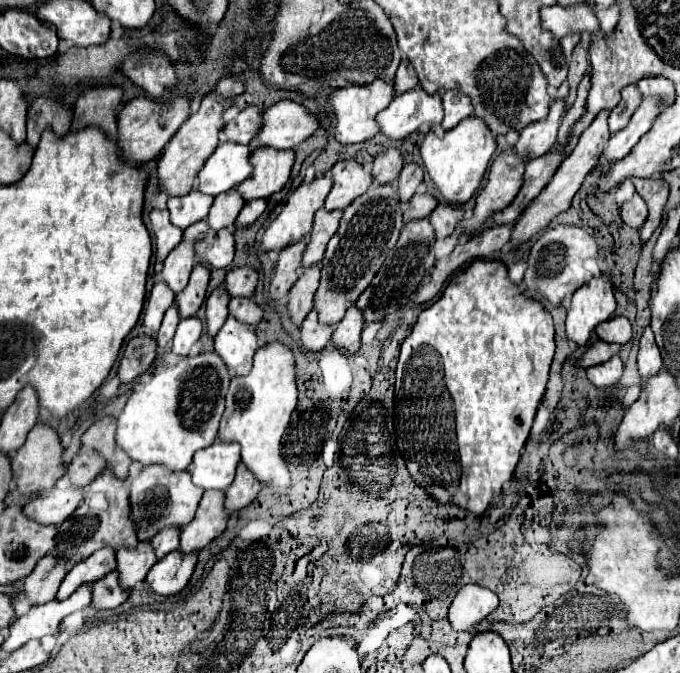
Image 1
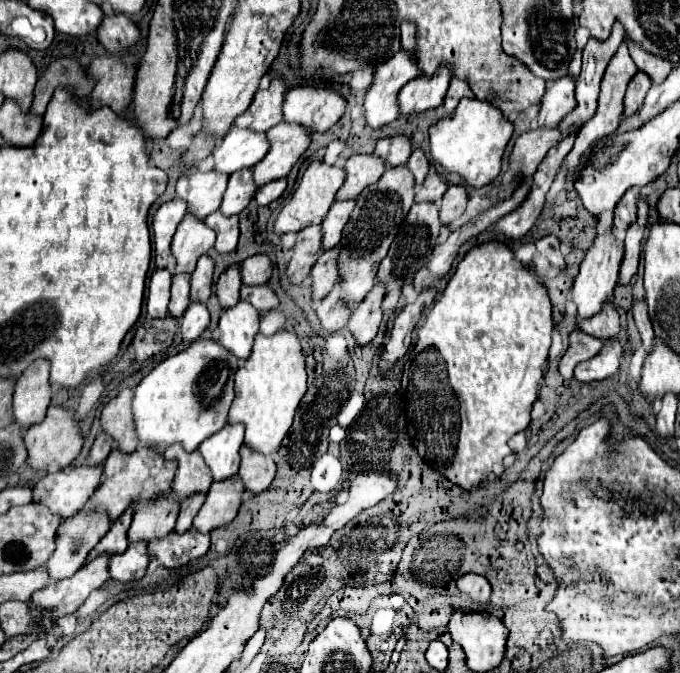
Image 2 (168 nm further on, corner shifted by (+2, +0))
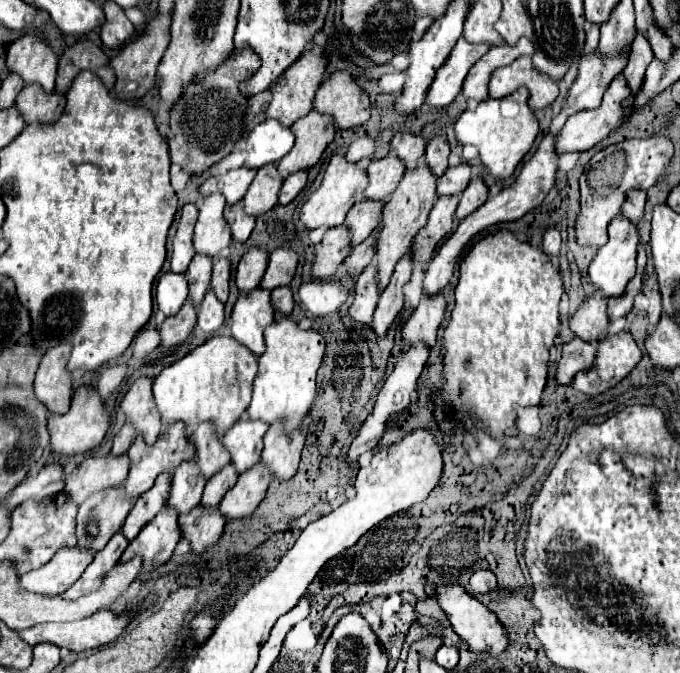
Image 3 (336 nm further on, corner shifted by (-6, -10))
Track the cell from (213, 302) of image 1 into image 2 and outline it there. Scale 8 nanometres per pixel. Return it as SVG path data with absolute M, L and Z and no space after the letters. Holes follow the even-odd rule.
M231 266L219 276L219 280L215 284L217 300L219 300L221 310L227 310L227 308L231 308L239 302L239 288L241 288L239 266Z

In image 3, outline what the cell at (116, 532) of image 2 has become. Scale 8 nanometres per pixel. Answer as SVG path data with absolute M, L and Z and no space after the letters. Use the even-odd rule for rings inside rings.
M159 474L159 480L155 480L155 488L151 492L145 492L139 496L135 506L131 508L125 524L123 524L123 534L127 534L127 540L133 540L139 530L153 520L157 512L161 512L167 504L169 498L169 488L171 488L171 476L169 474Z

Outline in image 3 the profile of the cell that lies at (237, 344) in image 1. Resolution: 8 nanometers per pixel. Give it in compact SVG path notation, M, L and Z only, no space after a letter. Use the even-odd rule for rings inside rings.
M257 286L251 292L241 292L231 312L233 338L261 356L265 350L263 330L273 322L273 318L275 308L271 304L271 290Z

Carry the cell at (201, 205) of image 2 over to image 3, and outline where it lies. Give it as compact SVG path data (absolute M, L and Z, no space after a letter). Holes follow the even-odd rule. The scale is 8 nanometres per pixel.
M247 166L229 170L223 176L205 180L205 184L199 188L199 192L203 196L209 196L213 192L221 192L227 198L227 204L235 204L245 196L249 184L255 178L255 172L257 172L255 168L247 168Z

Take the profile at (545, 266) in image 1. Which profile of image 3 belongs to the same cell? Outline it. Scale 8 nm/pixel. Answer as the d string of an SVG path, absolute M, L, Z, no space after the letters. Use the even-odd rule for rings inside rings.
M547 228L543 234L543 252L549 254L551 258L559 256L559 248L561 248L561 234L557 228Z

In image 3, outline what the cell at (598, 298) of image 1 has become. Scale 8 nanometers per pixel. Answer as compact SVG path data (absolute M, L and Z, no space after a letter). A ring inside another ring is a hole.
M621 214L615 216L615 220L611 220L611 224L609 224L609 240L607 240L607 244L597 250L597 256L589 266L589 278L591 278L593 286L605 294L605 298L619 296L625 290L627 282L635 276L637 244L639 244L637 226L629 218L625 218Z

